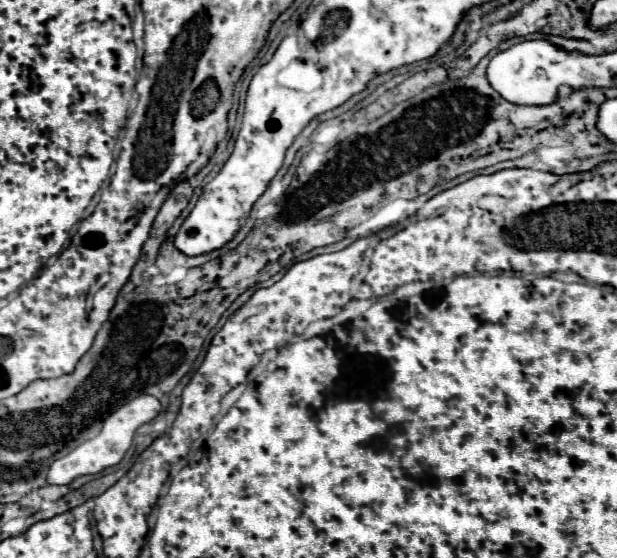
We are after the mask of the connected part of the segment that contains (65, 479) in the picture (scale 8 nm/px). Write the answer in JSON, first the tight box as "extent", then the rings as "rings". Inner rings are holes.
{"extent":[46,394,162,486],"rings":[[[142,394],[130,402],[126,402],[124,406],[120,406],[118,410],[114,410],[106,420],[104,420],[104,428],[98,436],[82,442],[80,446],[76,446],[70,454],[58,458],[52,462],[50,470],[48,470],[48,476],[46,476],[46,482],[52,484],[52,486],[66,486],[66,484],[72,484],[76,478],[80,476],[88,476],[88,474],[100,474],[102,470],[110,468],[110,466],[116,466],[124,454],[128,452],[130,444],[132,444],[132,436],[134,432],[138,430],[138,426],[154,420],[158,416],[158,412],[162,410],[162,404],[158,398],[154,396],[148,396],[148,394]]]}

